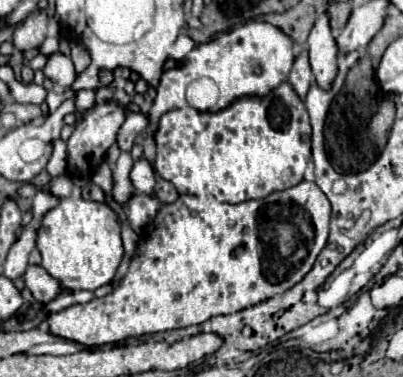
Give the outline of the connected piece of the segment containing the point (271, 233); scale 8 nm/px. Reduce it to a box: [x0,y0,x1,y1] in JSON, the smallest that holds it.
[46,180,330,346]

